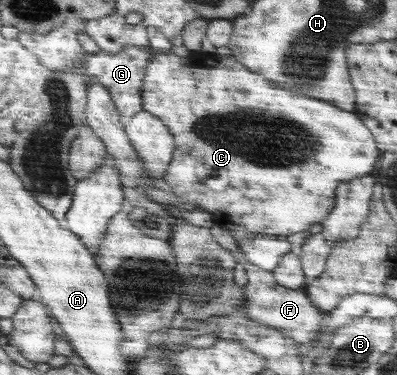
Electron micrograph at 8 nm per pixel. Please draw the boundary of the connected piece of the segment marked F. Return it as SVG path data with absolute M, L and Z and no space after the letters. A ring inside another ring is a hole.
M214 222L212 227L209 228L209 232L211 232L218 244L231 251L236 263L241 263L246 271L248 283L242 287L244 289L244 297L246 298L241 308L244 309L249 319L261 325L274 327L283 336L289 337L298 344L311 343L311 341L315 341L319 337L319 333L323 329L323 313L319 311L319 306L315 307L312 304L311 298L304 289L287 289L285 286L277 283L272 271L249 263L241 249L239 249L237 241L219 223Z

